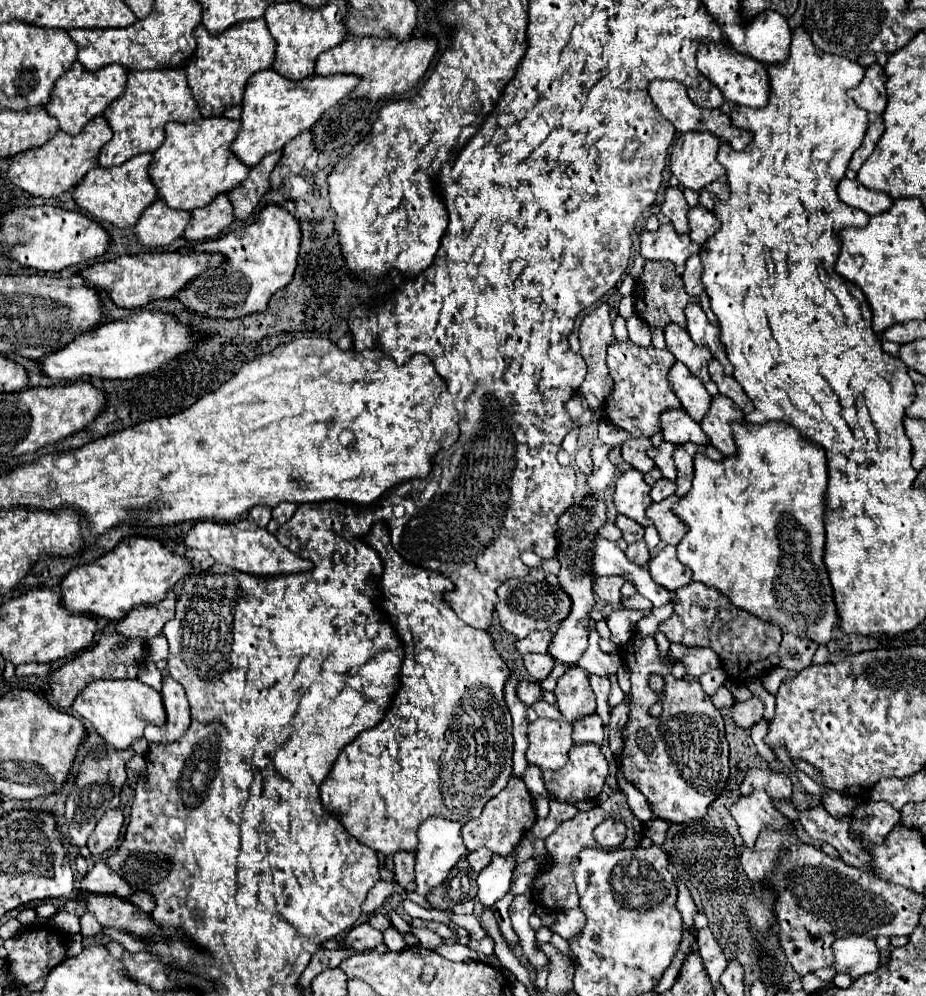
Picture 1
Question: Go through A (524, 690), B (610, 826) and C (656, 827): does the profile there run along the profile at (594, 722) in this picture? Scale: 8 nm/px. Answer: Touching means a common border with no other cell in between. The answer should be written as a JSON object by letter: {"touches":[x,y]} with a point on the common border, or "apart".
{"A":"apart","B":"apart","C":"apart"}

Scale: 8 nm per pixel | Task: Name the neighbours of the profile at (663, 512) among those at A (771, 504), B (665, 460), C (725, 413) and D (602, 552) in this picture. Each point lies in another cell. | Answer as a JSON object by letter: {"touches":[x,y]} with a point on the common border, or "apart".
{"A":{"touches":[680,519]},"B":"apart","C":"apart","D":"apart"}

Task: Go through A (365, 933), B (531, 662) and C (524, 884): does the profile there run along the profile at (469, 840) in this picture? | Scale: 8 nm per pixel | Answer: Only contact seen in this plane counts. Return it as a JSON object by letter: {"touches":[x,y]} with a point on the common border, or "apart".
{"A":"apart","B":"apart","C":"apart"}

